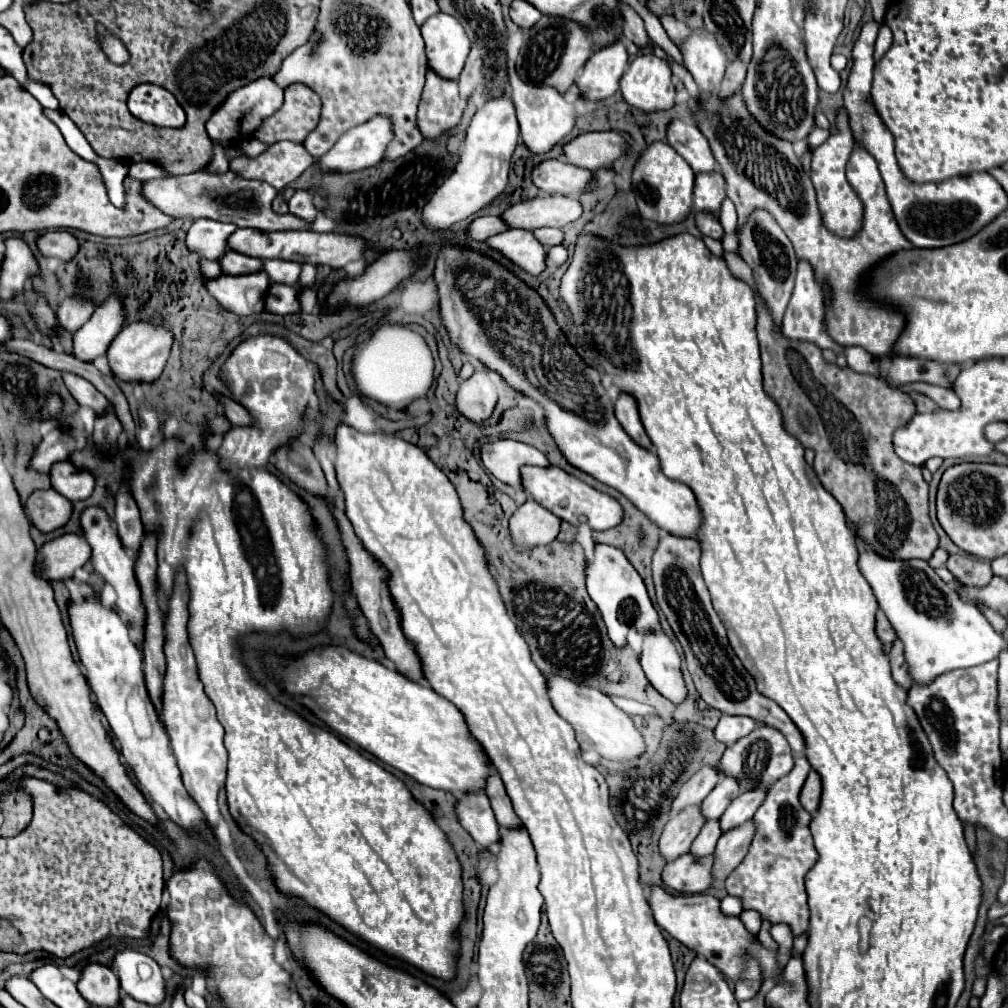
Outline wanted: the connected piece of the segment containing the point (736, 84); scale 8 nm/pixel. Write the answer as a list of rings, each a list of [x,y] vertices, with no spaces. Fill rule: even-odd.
[[[732,62],[728,68],[726,68],[726,76],[722,80],[722,88],[718,92],[718,96],[724,100],[724,98],[730,98],[734,96],[742,84],[744,84],[744,78],[746,78],[746,66],[742,62]]]

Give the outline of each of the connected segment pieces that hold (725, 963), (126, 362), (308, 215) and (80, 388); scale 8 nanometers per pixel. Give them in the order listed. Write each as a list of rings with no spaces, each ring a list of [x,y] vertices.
[[[652,884],[650,894],[648,894],[648,904],[654,916],[654,922],[666,930],[672,938],[694,950],[698,956],[704,956],[710,964],[714,964],[724,976],[730,980],[736,980],[740,976],[740,966],[742,966],[742,954],[756,954],[760,958],[762,970],[764,970],[764,980],[776,978],[776,982],[782,982],[782,972],[778,970],[776,956],[778,952],[766,950],[756,936],[752,936],[740,918],[736,916],[724,916],[720,912],[720,900],[716,900],[710,894],[692,894],[692,896],[682,896],[682,894],[670,894],[662,886]]]
[[[148,322],[124,326],[106,352],[108,366],[112,374],[122,382],[154,382],[164,370],[170,344],[172,344],[172,334],[168,334],[168,330],[164,330],[162,326],[154,326]]]
[[[296,192],[290,198],[288,208],[290,208],[290,214],[294,214],[298,218],[304,218],[304,222],[308,222],[308,224],[314,224],[314,220],[316,220],[316,208],[312,206],[312,198],[308,198],[308,194]]]
[[[64,372],[64,382],[70,390],[70,394],[74,396],[74,400],[80,404],[80,406],[88,406],[94,410],[96,416],[102,416],[108,408],[108,400],[84,378],[80,376],[74,376],[70,372]]]

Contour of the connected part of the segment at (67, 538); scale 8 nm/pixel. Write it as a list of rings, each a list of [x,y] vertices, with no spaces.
[[[64,534],[54,540],[48,540],[38,548],[36,564],[42,572],[42,578],[54,582],[64,580],[74,574],[76,568],[84,566],[90,558],[90,546],[78,534]]]

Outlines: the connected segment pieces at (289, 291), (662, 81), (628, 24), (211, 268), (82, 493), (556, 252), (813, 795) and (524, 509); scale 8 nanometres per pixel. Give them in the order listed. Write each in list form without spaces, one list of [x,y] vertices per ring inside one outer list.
[[[272,284],[272,290],[266,298],[266,310],[286,316],[286,314],[298,314],[300,312],[300,288],[298,286],[280,286]]]
[[[640,54],[620,80],[622,98],[642,112],[674,108],[674,84],[668,64],[654,54]]]
[[[622,2],[622,10],[624,10],[624,36],[634,42],[640,50],[644,50],[648,46],[648,34],[644,30],[644,22],[642,18]]]
[[[200,262],[200,268],[202,268],[202,272],[204,272],[204,276],[206,278],[220,278],[224,272],[222,272],[222,266],[220,266],[220,262]]]
[[[72,460],[58,462],[50,470],[52,488],[66,496],[70,502],[86,500],[94,490],[94,476],[86,468],[78,468]]]
[[[563,245],[552,247],[546,256],[546,270],[538,276],[539,281],[547,280],[547,278],[567,260],[567,257],[568,252]]]
[[[810,770],[808,778],[806,778],[806,784],[804,784],[802,792],[800,792],[800,802],[804,804],[804,808],[806,808],[810,814],[816,814],[816,812],[818,812],[820,794],[822,794],[820,774],[818,774],[816,770]]]
[[[528,498],[510,518],[510,534],[518,550],[532,546],[546,546],[556,540],[560,532],[560,518],[550,510]]]

